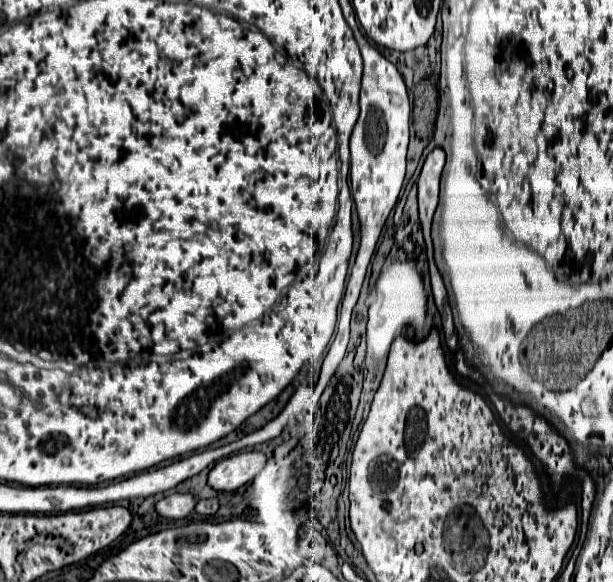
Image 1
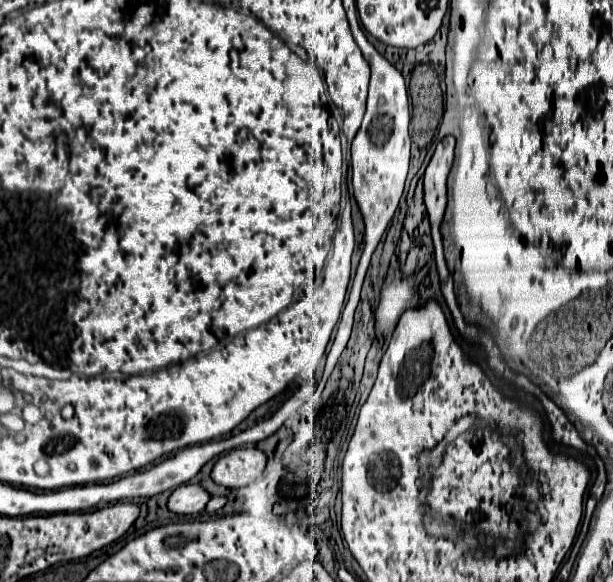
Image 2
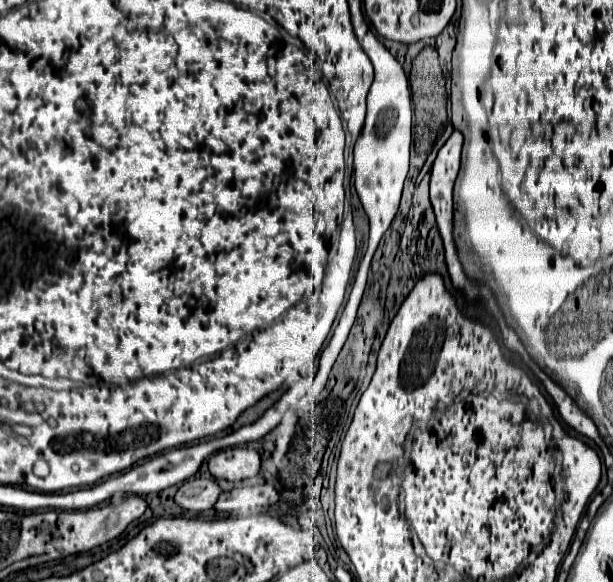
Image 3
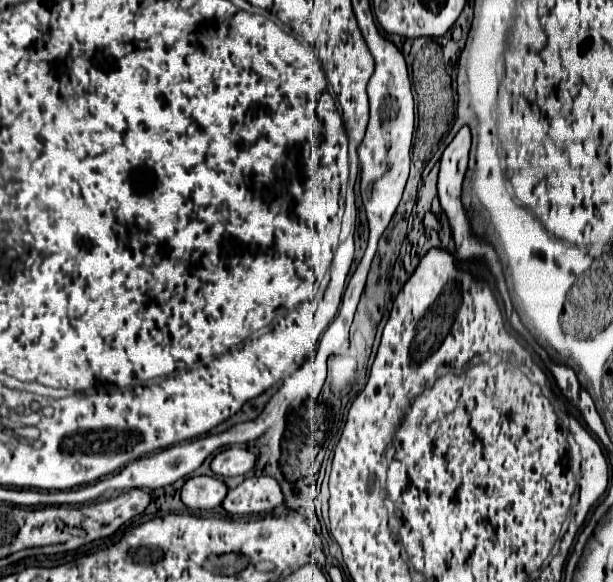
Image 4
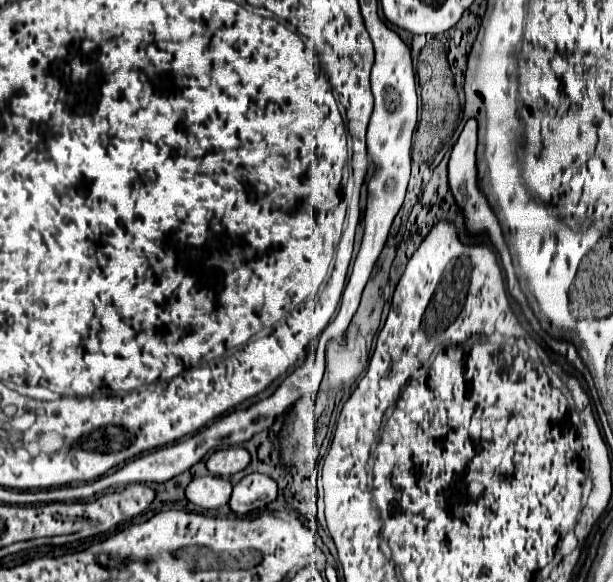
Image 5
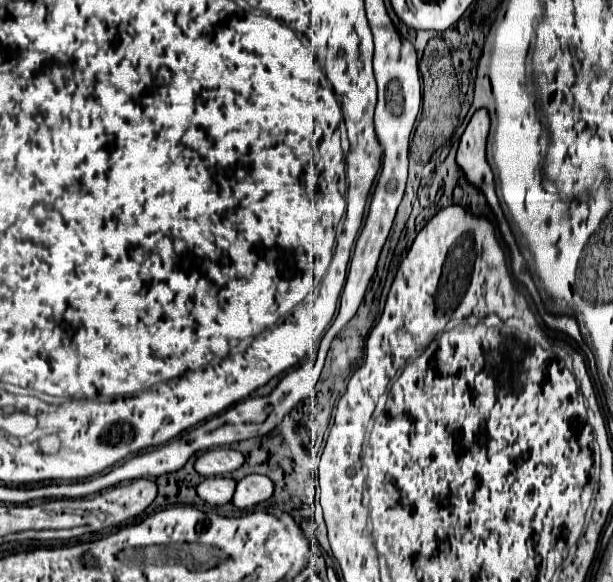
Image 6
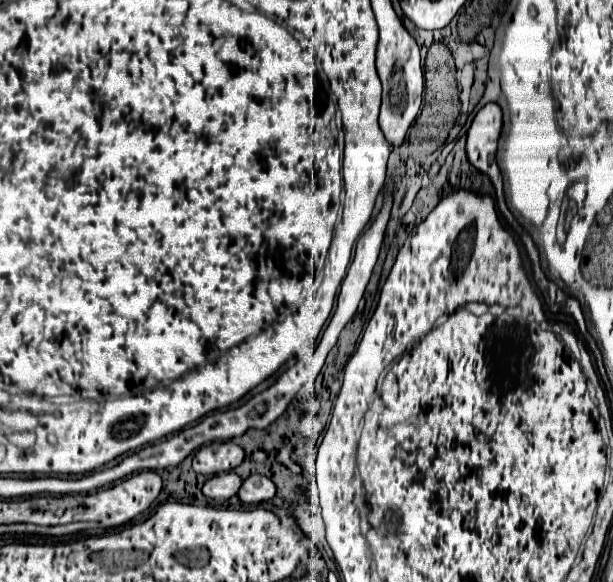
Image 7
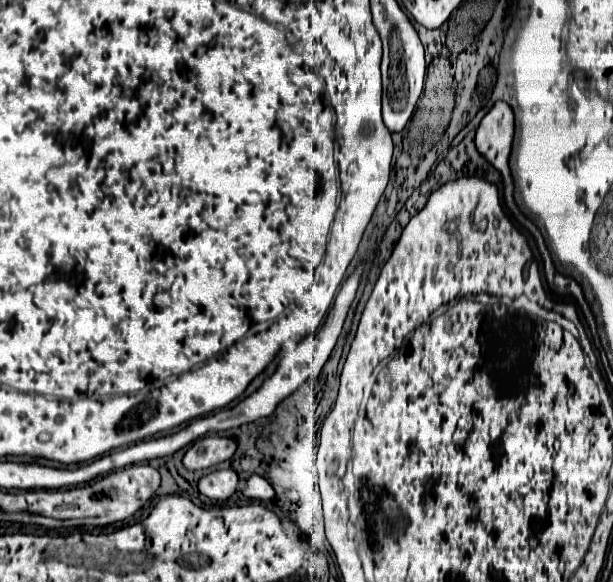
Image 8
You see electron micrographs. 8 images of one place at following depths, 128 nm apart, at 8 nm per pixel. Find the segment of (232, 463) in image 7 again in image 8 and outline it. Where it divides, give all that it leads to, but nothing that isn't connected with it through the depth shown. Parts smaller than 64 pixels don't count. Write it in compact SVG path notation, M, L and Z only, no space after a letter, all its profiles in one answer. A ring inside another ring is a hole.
M204 436L188 448L184 456L184 466L188 470L206 470L230 460L234 452L236 452L236 442L232 438Z

